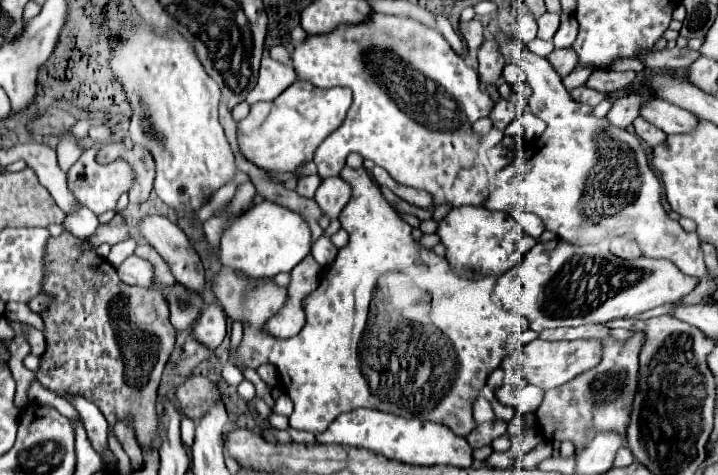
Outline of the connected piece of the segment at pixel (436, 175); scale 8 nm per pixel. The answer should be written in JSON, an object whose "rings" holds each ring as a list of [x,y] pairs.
{"rings":[[[372,13],[372,19],[360,25],[340,25],[328,35],[308,35],[308,39],[294,47],[292,65],[300,79],[316,87],[350,87],[354,101],[344,123],[320,143],[314,155],[318,175],[322,179],[338,175],[346,163],[348,153],[356,151],[364,159],[384,167],[394,181],[424,189],[432,195],[434,205],[482,205],[488,197],[488,175],[478,161],[478,147],[482,135],[472,131],[474,121],[490,115],[494,103],[486,91],[480,91],[478,73],[452,51],[448,41],[434,29],[406,17],[392,17]]]}

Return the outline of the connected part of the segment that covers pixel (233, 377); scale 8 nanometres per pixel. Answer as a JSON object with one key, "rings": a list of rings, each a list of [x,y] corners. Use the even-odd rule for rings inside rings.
{"rings":[[[226,363],[224,365],[224,371],[222,371],[222,377],[226,379],[226,383],[230,383],[230,385],[240,385],[242,381],[244,381],[244,375],[242,375],[242,371],[240,369],[236,369],[234,365],[230,365],[230,363]]]}

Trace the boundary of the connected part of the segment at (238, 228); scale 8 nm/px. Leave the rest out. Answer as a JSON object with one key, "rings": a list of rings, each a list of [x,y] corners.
{"rings":[[[262,201],[254,205],[250,211],[236,217],[230,227],[220,237],[218,261],[222,269],[240,271],[252,279],[274,277],[278,273],[292,271],[306,255],[310,253],[310,227],[308,223],[294,211]]]}

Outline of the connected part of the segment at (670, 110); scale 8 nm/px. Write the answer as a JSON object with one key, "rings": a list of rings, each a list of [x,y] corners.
{"rings":[[[652,99],[642,107],[642,117],[668,135],[692,133],[698,125],[698,117],[682,107],[676,107],[664,99]]]}

